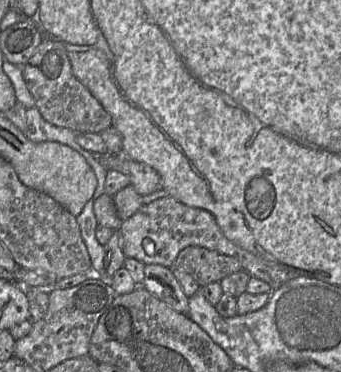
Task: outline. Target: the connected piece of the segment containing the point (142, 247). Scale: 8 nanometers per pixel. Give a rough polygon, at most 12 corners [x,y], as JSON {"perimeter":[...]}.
{"perimeter":[[169,195],[121,222],[124,255],[172,268],[198,246],[272,290],[300,276],[229,241],[209,211]]}

